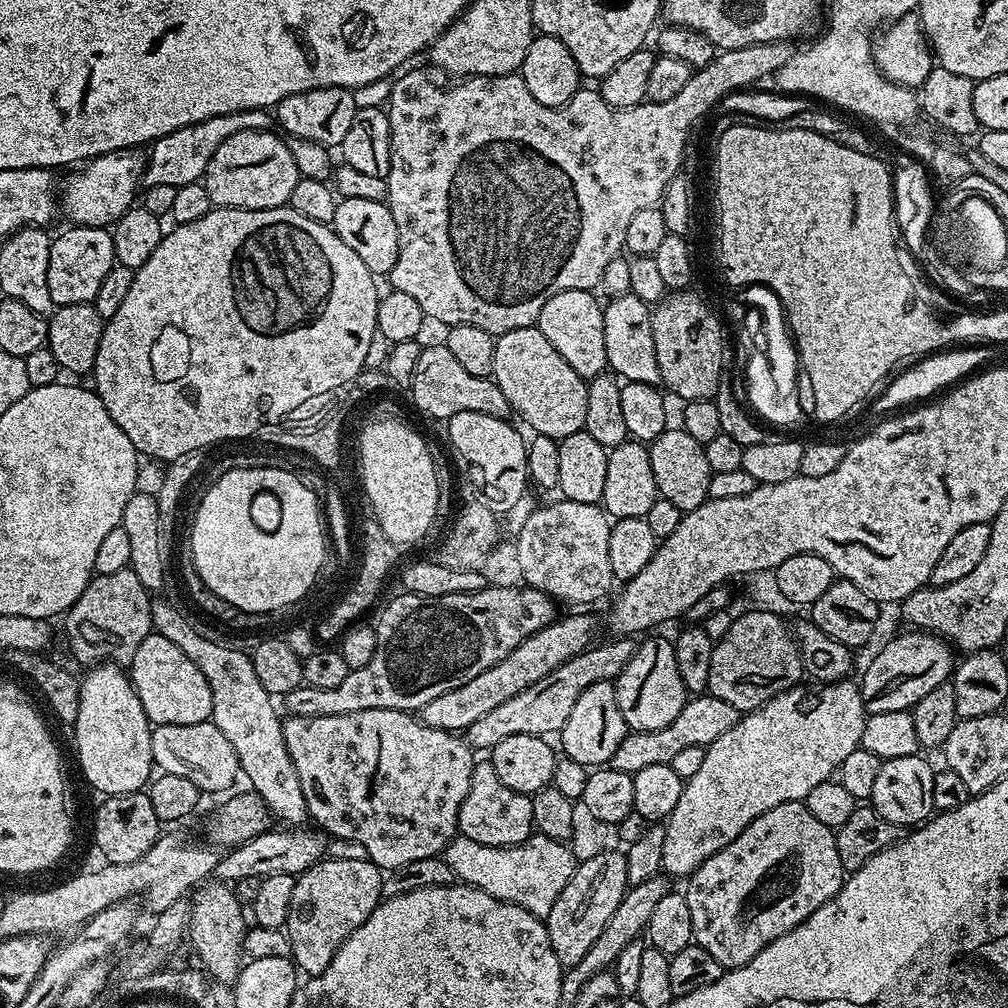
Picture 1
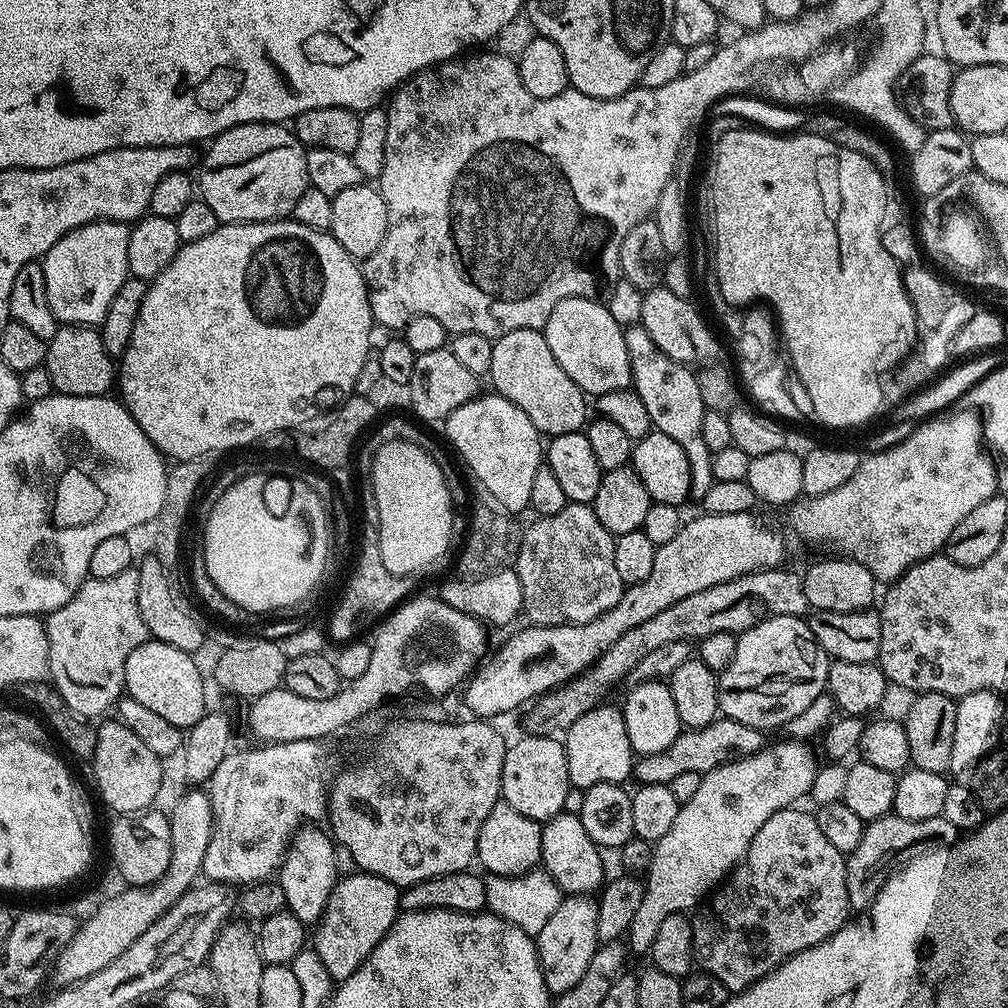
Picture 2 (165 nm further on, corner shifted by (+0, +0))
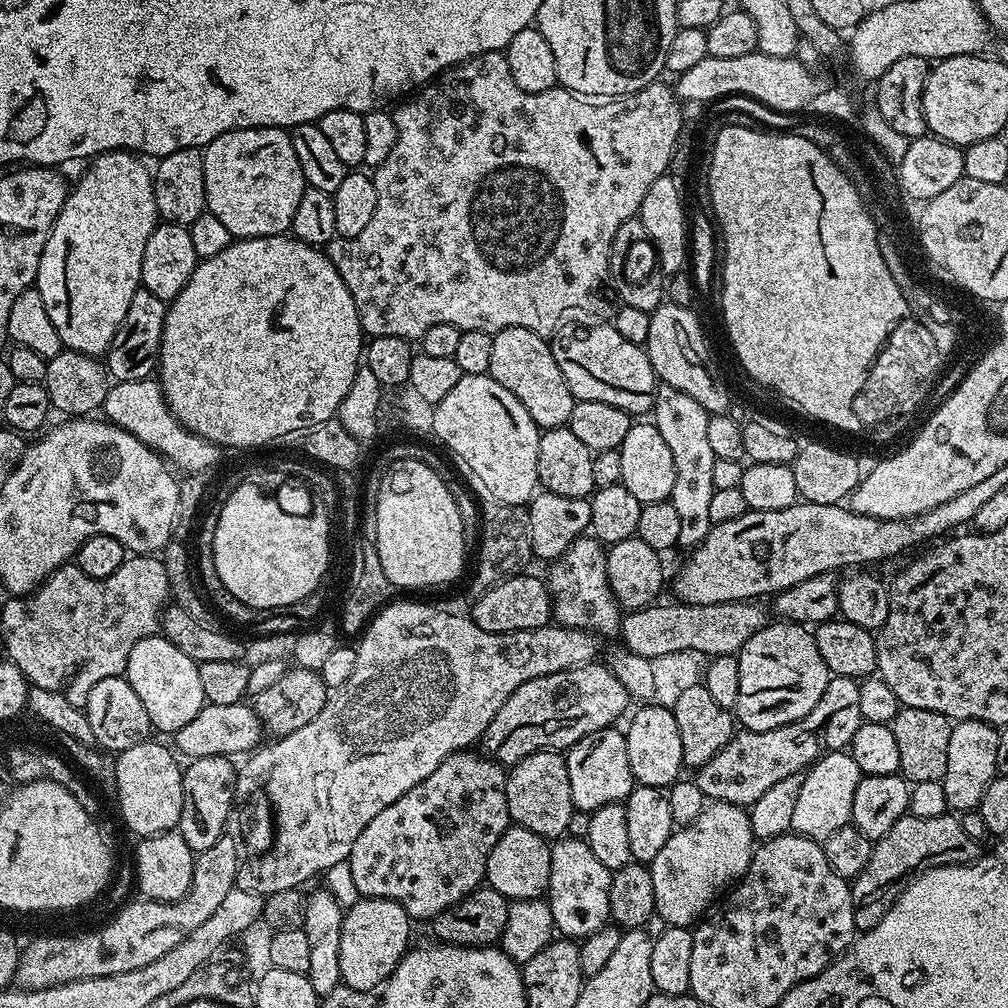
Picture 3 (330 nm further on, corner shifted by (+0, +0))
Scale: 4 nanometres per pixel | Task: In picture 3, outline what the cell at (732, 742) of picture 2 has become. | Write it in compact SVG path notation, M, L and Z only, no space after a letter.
M832 676L829 679L818 706L810 710L801 720L778 726L774 730L749 732L740 730L732 739L710 757L701 768L695 769L694 779L698 790L705 798L722 804L750 806L782 778L799 776L827 752L839 752L852 743L854 734L860 729L860 707L858 706L859 683L850 676Z

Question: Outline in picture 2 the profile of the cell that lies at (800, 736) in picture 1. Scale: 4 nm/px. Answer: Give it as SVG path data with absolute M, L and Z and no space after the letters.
M783 739L777 744L769 743L753 756L730 760L727 764L701 775L694 798L681 804L678 818L674 818L670 830L666 830L666 834L662 834L662 838L655 841L652 861L646 873L642 906L638 906L626 937L627 947L633 953L651 953L654 934L658 934L662 918L672 912L684 914L695 909L713 889L724 883L728 873L739 864L746 850L750 850L750 842L754 842L754 834L758 834L762 822L766 822L766 818L770 818L778 810L793 807L803 796L807 797L811 793L818 771L816 756L811 748L813 745L803 740Z

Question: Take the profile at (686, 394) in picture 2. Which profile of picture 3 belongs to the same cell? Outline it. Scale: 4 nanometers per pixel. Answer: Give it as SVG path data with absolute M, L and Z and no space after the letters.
M669 384L657 387L650 416L658 434L662 434L666 446L670 446L670 454L674 454L674 490L670 499L674 510L678 510L678 545L684 550L691 550L704 541L713 525L710 522L710 498L716 493L713 477L716 455L710 450L707 436L709 415L705 408L694 402L694 398L690 398L690 394L682 394L682 390Z

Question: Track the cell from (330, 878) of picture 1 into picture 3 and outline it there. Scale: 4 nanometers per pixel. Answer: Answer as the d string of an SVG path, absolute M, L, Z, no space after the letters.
M369 896L348 906L342 922L342 946L338 949L342 983L354 990L376 992L391 976L404 953L409 951L411 926L406 910L393 900Z

